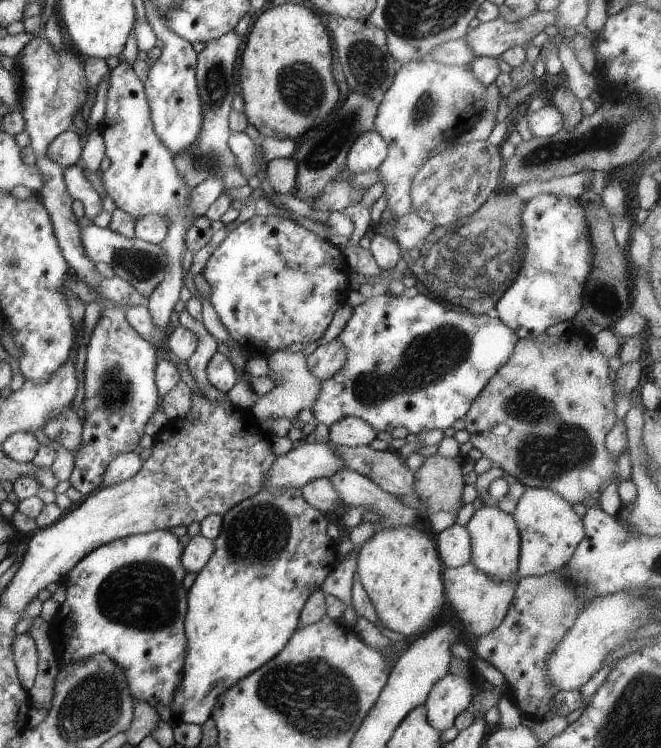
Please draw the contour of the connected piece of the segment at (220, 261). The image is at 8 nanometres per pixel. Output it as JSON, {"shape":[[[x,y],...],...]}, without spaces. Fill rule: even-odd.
{"shape":[[[252,216],[228,232],[207,258],[200,274],[209,284],[209,304],[240,346],[281,351],[293,342],[315,342],[348,293],[348,264],[340,247],[281,216]]]}

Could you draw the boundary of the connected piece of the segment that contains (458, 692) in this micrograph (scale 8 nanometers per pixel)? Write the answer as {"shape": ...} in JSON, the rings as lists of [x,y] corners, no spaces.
{"shape":[[[445,673],[441,680],[437,680],[423,706],[425,707],[427,724],[437,732],[443,732],[454,726],[455,716],[463,712],[465,707],[470,707],[473,690],[464,676],[455,676]]]}

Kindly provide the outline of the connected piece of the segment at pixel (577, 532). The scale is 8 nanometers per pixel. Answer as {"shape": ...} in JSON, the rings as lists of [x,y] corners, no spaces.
{"shape":[[[547,488],[525,489],[511,514],[520,538],[517,560],[519,578],[543,576],[562,567],[584,535],[581,517],[575,514],[569,502]]]}

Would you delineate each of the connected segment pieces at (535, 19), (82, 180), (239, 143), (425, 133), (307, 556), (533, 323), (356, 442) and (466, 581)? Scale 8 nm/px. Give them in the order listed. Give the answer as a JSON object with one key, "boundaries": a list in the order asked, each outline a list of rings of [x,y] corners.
{"boundaries":[[[[555,8],[549,11],[537,11],[519,22],[509,22],[498,14],[494,20],[479,23],[474,28],[468,29],[461,40],[471,48],[475,57],[498,58],[503,50],[517,44],[524,46],[545,26],[555,24],[557,18],[555,12],[557,12]]],[[[76,163],[61,170],[65,188],[72,200],[79,200],[83,206],[85,218],[93,220],[101,210],[101,200],[91,183],[83,176],[82,169]]],[[[230,131],[227,139],[227,146],[238,163],[238,171],[245,178],[255,176],[261,168],[265,168],[266,161],[257,158],[255,143],[243,131]]],[[[409,61],[397,69],[373,120],[374,130],[387,144],[387,154],[375,172],[379,174],[377,181],[385,184],[385,208],[393,219],[411,212],[409,188],[419,167],[431,154],[469,130],[485,114],[482,99],[486,88],[473,76],[469,64]]],[[[263,488],[263,490],[257,491],[253,496],[241,500],[235,506],[229,508],[227,512],[222,514],[222,519],[221,532],[219,532],[219,536],[215,537],[215,540],[212,540],[215,550],[211,553],[209,560],[196,572],[195,579],[187,591],[186,613],[183,621],[187,648],[185,658],[183,658],[183,670],[179,677],[179,684],[177,684],[173,700],[168,706],[172,715],[173,725],[189,723],[201,726],[205,720],[211,717],[211,708],[213,708],[217,696],[221,696],[227,688],[231,688],[231,684],[239,682],[243,676],[247,676],[249,672],[253,672],[261,664],[265,664],[273,656],[279,654],[279,651],[287,644],[292,632],[295,632],[295,629],[298,628],[300,610],[305,601],[312,592],[320,590],[323,579],[337,563],[335,560],[336,544],[327,536],[325,531],[330,518],[309,506],[302,497],[300,489]]],[[[537,194],[519,212],[524,252],[515,280],[495,303],[497,317],[517,338],[535,338],[557,322],[571,320],[581,308],[581,290],[591,272],[587,220],[577,198]]],[[[343,417],[328,426],[328,440],[335,446],[367,446],[375,437],[375,430],[357,417]]],[[[470,562],[460,566],[459,568],[445,568],[443,570],[443,586],[446,600],[452,608],[454,616],[461,624],[466,635],[475,637],[481,634],[491,632],[507,612],[515,585],[518,580],[491,580],[491,576],[485,576],[483,572],[479,572]]]]}

